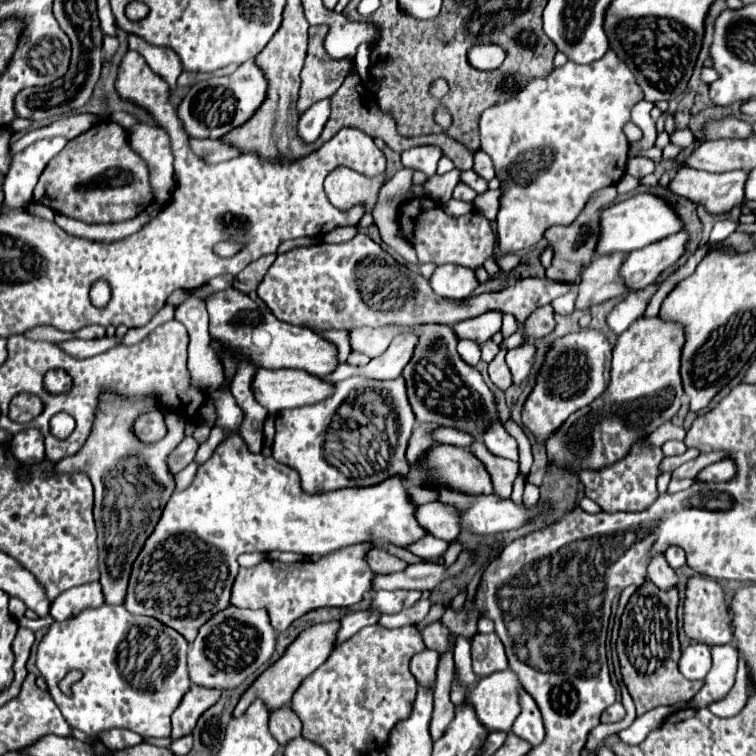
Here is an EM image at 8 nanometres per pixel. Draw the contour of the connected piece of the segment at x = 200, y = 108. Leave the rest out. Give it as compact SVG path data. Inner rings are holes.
M248 60L242 66L238 66L238 70L232 72L230 76L210 78L194 84L178 106L178 118L182 120L184 130L188 132L190 138L222 138L230 130L250 120L266 100L266 94L268 80L264 72L254 60Z

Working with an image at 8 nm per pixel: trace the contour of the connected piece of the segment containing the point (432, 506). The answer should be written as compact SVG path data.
M438 502L424 504L424 506L416 508L414 516L416 516L418 524L434 538L452 542L460 534L454 508L448 508L444 504L438 504Z

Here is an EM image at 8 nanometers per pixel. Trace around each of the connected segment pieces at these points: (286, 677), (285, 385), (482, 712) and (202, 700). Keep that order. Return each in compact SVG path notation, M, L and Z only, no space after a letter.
M320 622L320 624L314 624L306 630L302 630L298 634L298 638L286 648L284 656L280 660L276 660L272 666L268 666L254 682L252 686L242 694L240 702L236 704L236 712L234 716L242 716L244 710L256 700L264 700L264 704L268 708L280 708L284 704L290 704L290 698L292 694L296 692L296 688L302 684L304 678L308 678L314 670L318 670L326 660L328 656L332 654L334 646L336 646L336 632L340 628L340 622Z
M258 370L252 378L252 392L256 400L270 412L276 414L286 408L300 408L304 404L314 404L332 394L332 384L322 382L320 378L300 372L300 370Z
M502 670L480 678L466 698L490 732L508 732L520 714L518 690L518 676L512 670Z
M192 684L190 690L186 692L186 696L182 698L180 706L174 712L174 720L172 720L172 740L188 736L192 732L192 728L196 726L196 720L202 716L202 712L206 712L212 704L216 704L216 700L220 698L220 690L214 688L202 688Z

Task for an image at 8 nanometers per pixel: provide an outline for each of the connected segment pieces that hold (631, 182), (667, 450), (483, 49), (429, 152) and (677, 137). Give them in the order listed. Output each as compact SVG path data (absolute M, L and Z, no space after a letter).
M626 173L615 186L617 186L618 194L628 193L636 189L640 185L640 178L634 178Z
M670 440L670 442L666 442L666 444L662 446L662 450L664 450L664 454L666 454L666 456L680 456L680 454L684 454L688 448L686 448L686 444L684 444L684 442Z
M496 44L486 46L474 46L468 52L468 62L478 70L496 70L504 62L506 52Z
M416 146L402 152L402 164L408 168L416 168L426 176L436 174L436 164L442 158L442 150L438 146Z
M686 128L686 130L676 130L676 132L670 136L670 142L676 144L676 146L682 146L682 148L692 146L694 140L696 140L696 138L694 138L694 132L692 132L690 128Z

